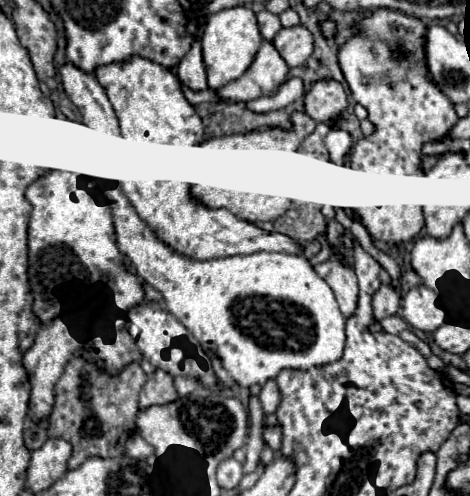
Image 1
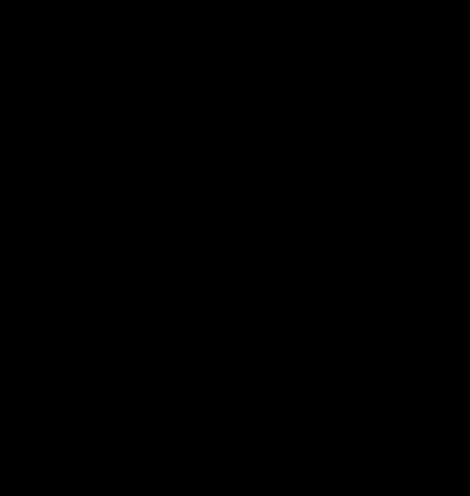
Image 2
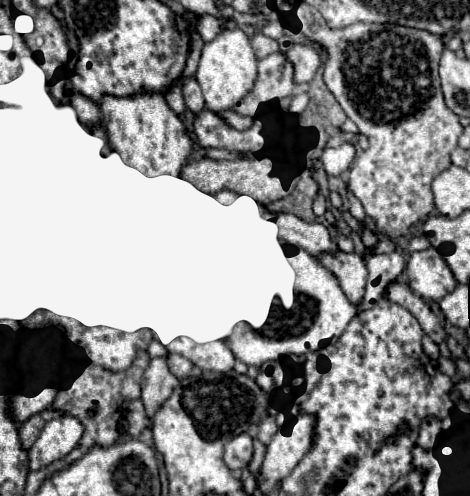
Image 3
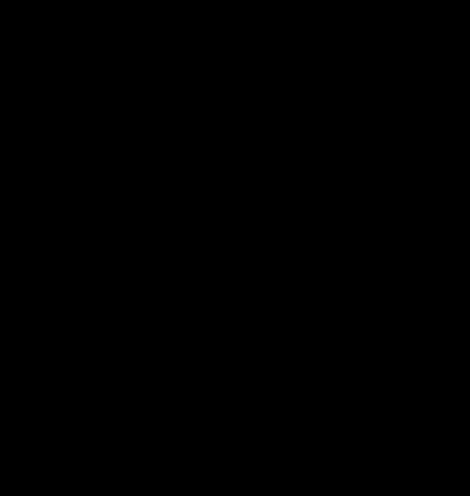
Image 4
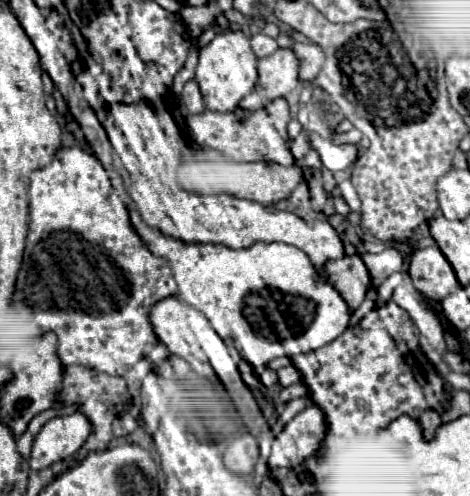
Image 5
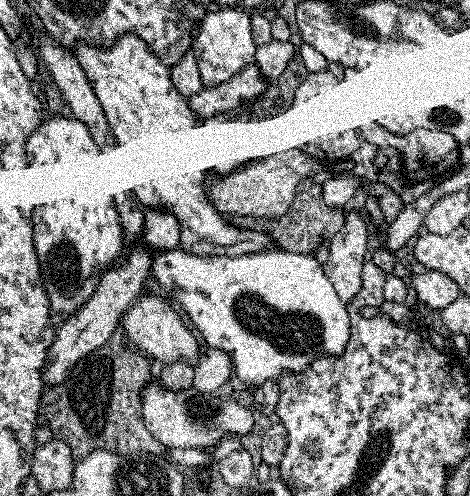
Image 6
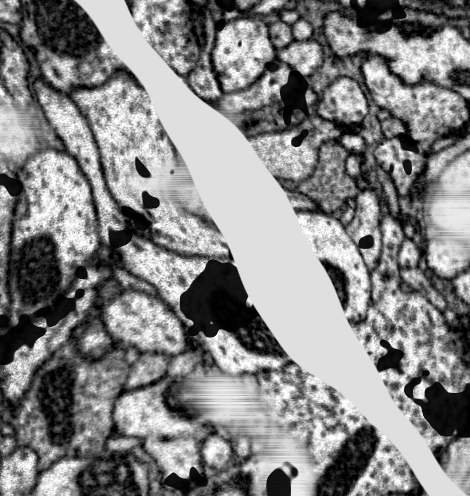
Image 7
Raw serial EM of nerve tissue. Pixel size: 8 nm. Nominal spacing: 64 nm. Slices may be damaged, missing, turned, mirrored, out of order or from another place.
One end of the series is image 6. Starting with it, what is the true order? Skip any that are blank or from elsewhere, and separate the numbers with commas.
6, 7, 1, 3, 5

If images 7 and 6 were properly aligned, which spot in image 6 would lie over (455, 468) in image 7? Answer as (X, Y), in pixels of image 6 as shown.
(450, 488)

